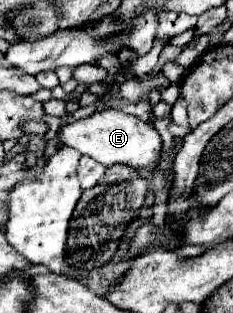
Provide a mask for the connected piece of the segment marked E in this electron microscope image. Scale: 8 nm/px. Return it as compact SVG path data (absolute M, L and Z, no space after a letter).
M110 106L94 112L88 118L62 124L58 130L58 142L60 142L60 146L70 146L70 148L78 150L80 154L86 154L86 156L98 160L104 166L130 164L136 170L142 170L142 168L150 166L152 162L156 162L162 152L162 138L152 124L142 122L140 118L114 110Z

